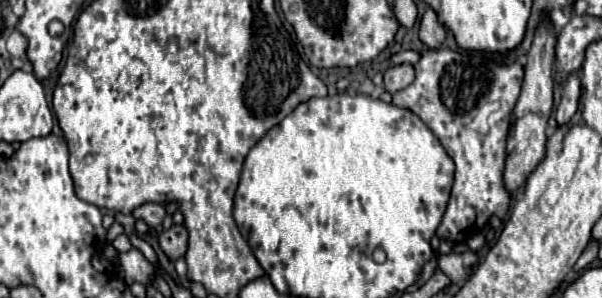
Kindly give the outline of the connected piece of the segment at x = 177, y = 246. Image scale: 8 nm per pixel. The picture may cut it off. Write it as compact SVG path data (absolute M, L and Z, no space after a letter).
M173 224L169 230L165 230L159 236L159 244L171 260L177 260L187 252L187 236L189 234L183 224Z

